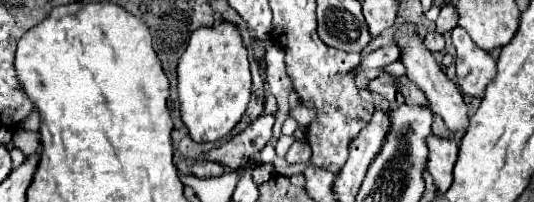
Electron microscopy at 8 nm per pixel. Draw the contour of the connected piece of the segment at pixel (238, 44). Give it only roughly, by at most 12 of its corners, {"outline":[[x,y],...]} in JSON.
{"outline":[[232,23],[192,33],[180,117],[196,143],[226,137],[250,101]]}

